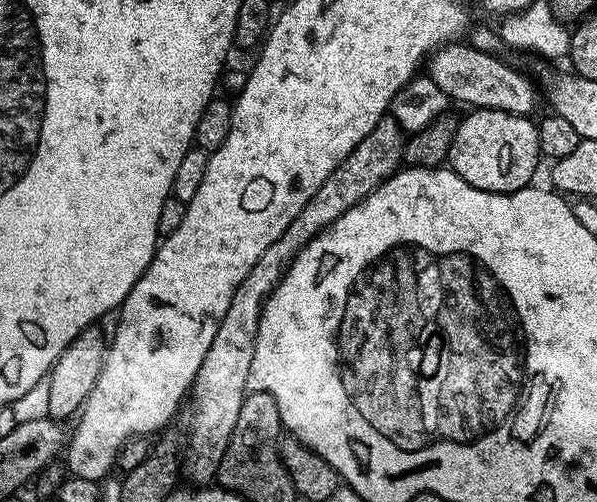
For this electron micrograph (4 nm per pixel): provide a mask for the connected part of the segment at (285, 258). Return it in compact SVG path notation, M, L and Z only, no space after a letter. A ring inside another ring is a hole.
M392 116L381 118L379 124L375 124L375 128L371 128L371 132L367 132L367 136L363 136L363 140L355 144L355 148L351 148L351 152L342 160L339 168L335 168L335 172L331 172L331 176L323 180L323 188L319 188L319 192L315 192L315 196L311 196L311 200L303 204L303 212L299 212L299 216L295 216L295 220L287 224L287 232L283 232L283 236L279 236L279 240L275 240L275 244L271 244L271 248L267 248L267 252L259 256L255 268L251 268L251 272L243 276L243 284L235 288L235 296L231 296L231 305L227 307L227 316L223 316L219 332L215 332L215 340L211 340L211 348L207 348L207 356L203 356L203 364L199 364L199 372L187 395L187 410L189 406L190 414L189 442L187 438L187 445L183 450L183 474L186 479L189 477L193 481L190 483L210 483L216 479L219 464L223 464L223 452L227 452L227 444L231 444L231 432L235 432L235 420L239 420L239 408L243 408L243 400L247 393L247 372L250 371L251 360L255 360L255 340L259 332L261 309L285 275L285 269L293 263L297 253L312 238L328 230L335 220L339 220L339 216L343 216L343 212L355 208L357 202L371 196L375 188L382 186L391 175L402 169L406 141L406 135L396 119Z

